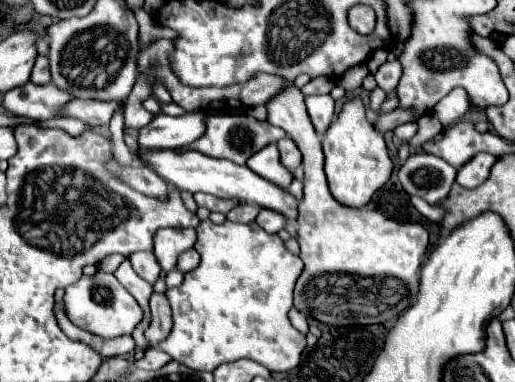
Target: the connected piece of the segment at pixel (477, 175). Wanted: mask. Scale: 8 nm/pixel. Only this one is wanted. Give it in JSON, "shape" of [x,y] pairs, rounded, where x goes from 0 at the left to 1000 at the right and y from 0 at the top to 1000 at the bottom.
{"shape":[[[932,398],[924,403],[917,419],[909,419],[885,461],[885,476],[901,492],[924,492],[932,482],[940,482],[940,471],[948,471],[948,450],[955,440],[955,424],[963,424],[963,414],[955,403]]]}

